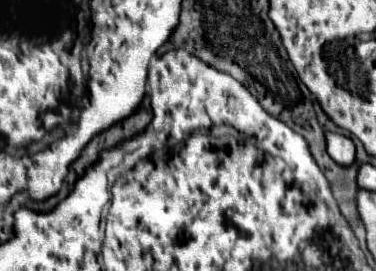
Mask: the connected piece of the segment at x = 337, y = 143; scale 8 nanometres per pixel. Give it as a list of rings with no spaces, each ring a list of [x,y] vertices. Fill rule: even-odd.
[[[327,133],[327,151],[339,165],[355,163],[355,143],[345,135]]]

